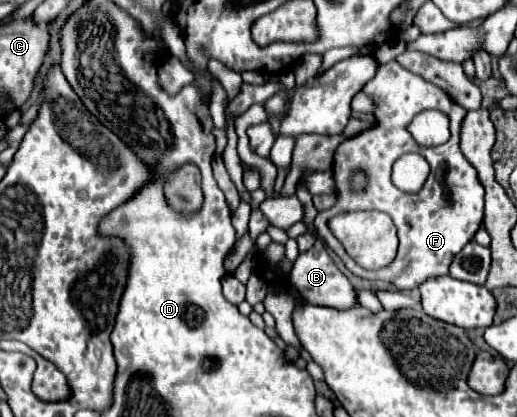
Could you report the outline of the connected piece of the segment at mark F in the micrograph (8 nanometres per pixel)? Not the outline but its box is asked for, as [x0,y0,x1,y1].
[315,60,483,290]

